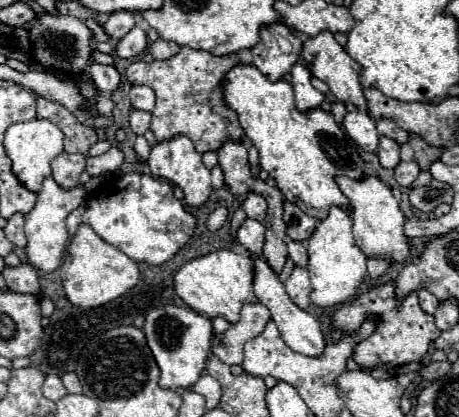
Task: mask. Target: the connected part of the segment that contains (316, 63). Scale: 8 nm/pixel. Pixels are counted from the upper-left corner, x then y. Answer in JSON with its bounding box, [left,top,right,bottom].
[301,30,367,110]

